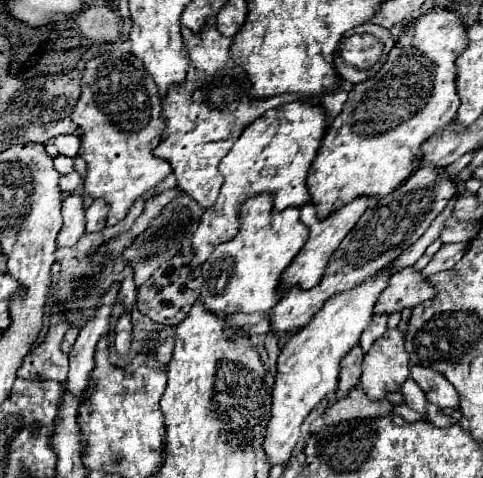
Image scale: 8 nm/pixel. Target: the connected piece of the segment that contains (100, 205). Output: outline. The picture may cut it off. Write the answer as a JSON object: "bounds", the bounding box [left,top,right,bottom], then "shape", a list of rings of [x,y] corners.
{"bounds":[85,198,109,232],"shape":[[[97,198],[85,212],[87,216],[87,232],[101,232],[105,228],[105,220],[107,220],[107,212],[109,206],[105,200]]]}

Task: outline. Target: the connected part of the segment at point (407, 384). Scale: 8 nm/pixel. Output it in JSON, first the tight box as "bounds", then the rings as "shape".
{"bounds":[401,378,427,414],"shape":[[[407,378],[407,380],[403,382],[401,394],[403,394],[403,398],[405,398],[405,402],[407,402],[407,406],[409,406],[409,408],[417,410],[419,414],[423,414],[423,412],[425,412],[425,406],[427,406],[427,398],[423,396],[423,390],[419,390],[419,388],[417,388],[415,380]]]}

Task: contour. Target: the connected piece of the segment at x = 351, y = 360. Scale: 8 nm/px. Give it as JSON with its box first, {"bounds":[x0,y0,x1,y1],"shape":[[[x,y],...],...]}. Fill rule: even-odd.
{"bounds":[337,344,363,398],"shape":[[[357,344],[343,356],[341,360],[341,370],[339,370],[339,386],[337,386],[337,398],[343,398],[351,386],[359,384],[361,376],[361,360],[363,360],[363,350]]]}

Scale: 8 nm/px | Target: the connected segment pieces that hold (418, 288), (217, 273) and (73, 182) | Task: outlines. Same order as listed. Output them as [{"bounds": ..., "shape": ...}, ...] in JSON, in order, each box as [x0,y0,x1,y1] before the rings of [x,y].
[{"bounds":[373,266,435,314],"shape":[[[413,266],[403,268],[393,274],[387,282],[387,288],[381,292],[373,312],[375,314],[393,314],[403,308],[415,308],[417,304],[435,296],[435,288],[427,284],[427,280]]]},{"bounds":[201,192,309,316],"shape":[[[269,192],[245,200],[239,210],[241,226],[237,236],[229,242],[219,244],[201,266],[201,300],[217,316],[231,316],[237,312],[269,312],[281,300],[281,274],[305,246],[309,230],[299,218],[299,208],[287,208],[272,216],[272,205]]]},{"bounds":[59,170,81,192],"shape":[[[75,170],[59,178],[59,188],[61,188],[63,192],[75,192],[79,186],[81,186],[81,174],[75,172]]]}]

